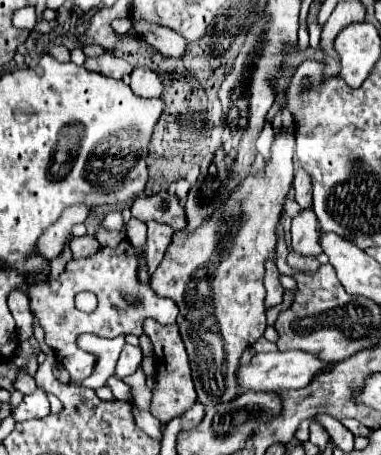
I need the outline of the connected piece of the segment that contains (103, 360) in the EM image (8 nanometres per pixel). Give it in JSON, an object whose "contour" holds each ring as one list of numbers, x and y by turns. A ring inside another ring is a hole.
{"contour":[[80,336,78,340,80,348,88,352,96,352,96,368,88,380,82,382,82,386,88,386,92,390,106,384,110,376,114,376,116,358,120,356,120,350,124,348,124,336,118,336,114,340,104,340,98,336]]}

